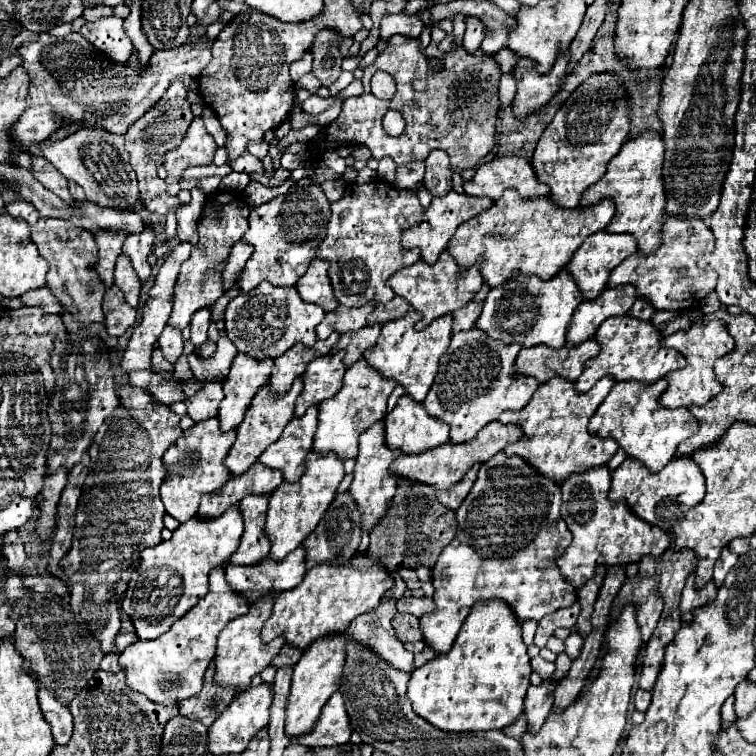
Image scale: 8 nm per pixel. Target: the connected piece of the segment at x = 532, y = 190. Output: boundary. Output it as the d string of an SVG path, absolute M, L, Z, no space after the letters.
M496 157L488 163L482 163L476 169L476 175L464 183L464 191L476 197L498 199L504 189L514 187L522 197L548 195L550 187L542 183L528 159L520 157Z

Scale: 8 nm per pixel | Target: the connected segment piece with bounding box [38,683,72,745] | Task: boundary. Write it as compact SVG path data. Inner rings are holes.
M38 683L38 701L44 713L44 719L50 723L52 727L52 737L58 745L66 745L70 741L72 735L72 715L68 711L68 707L64 707L62 703L58 703L54 699L54 695L42 687Z

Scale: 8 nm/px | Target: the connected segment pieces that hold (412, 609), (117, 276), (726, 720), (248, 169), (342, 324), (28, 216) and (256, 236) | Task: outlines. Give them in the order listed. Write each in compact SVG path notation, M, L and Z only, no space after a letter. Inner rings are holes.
M400 597L398 599L398 611L400 613L410 613L410 615L416 615L416 617L422 617L424 613L430 613L434 611L436 605L432 599L428 597Z
M120 255L116 259L114 269L114 285L124 293L124 299L130 307L138 309L138 295L140 295L140 283L138 277L130 265L130 259L126 255Z
M734 697L726 699L726 703L722 705L722 727L730 727L730 723L736 723L736 719L738 719L732 705L734 705Z
M244 155L244 157L238 157L234 163L230 163L232 165L232 169L234 171L244 171L244 173L262 173L262 171L266 171L264 169L264 165L262 165L262 161L260 159L256 159L254 155Z
M366 303L362 307L342 307L338 305L334 311L328 311L322 323L316 327L318 339L328 339L332 331L358 331L360 327L366 325L366 317L374 309L376 303Z
M16 199L16 201L8 203L8 205L6 205L6 211L8 211L12 217L20 217L20 219L24 219L28 225L36 223L38 217L40 217L38 211L34 209L34 205L30 205L28 201L22 201L22 199Z
M306 185L292 193L276 197L276 201L262 203L250 211L248 231L242 237L244 243L254 247L254 253L246 261L246 267L238 279L240 293L252 291L262 281L272 285L290 287L306 273L310 261L316 257L316 247L326 237L326 223L330 219L330 201L320 185Z

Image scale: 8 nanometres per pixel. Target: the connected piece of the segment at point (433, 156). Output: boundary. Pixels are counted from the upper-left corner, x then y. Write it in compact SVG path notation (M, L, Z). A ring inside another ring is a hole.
M432 151L428 155L424 185L434 197L446 195L452 189L452 169L446 151Z

